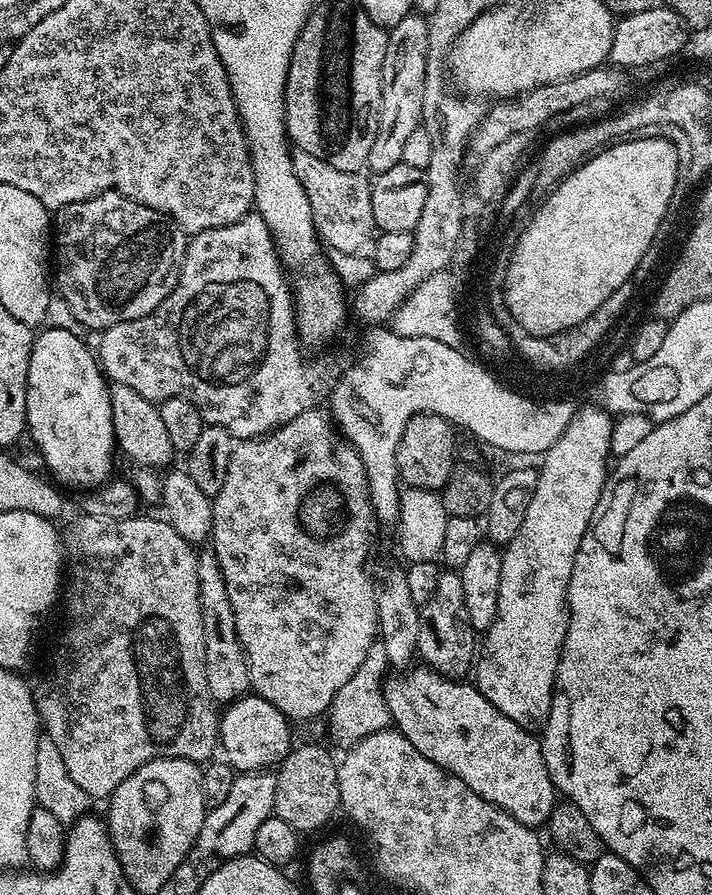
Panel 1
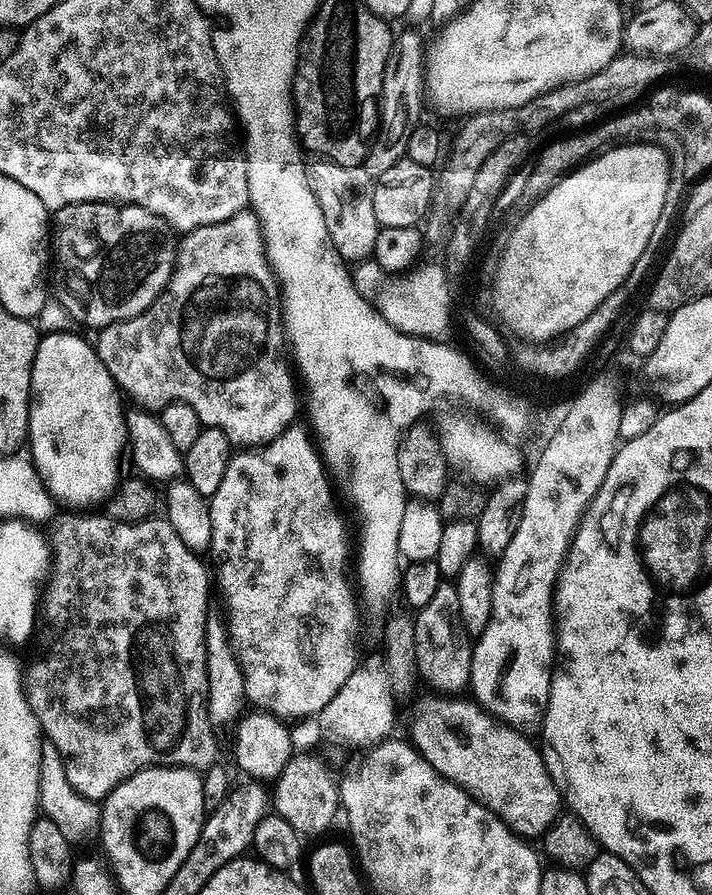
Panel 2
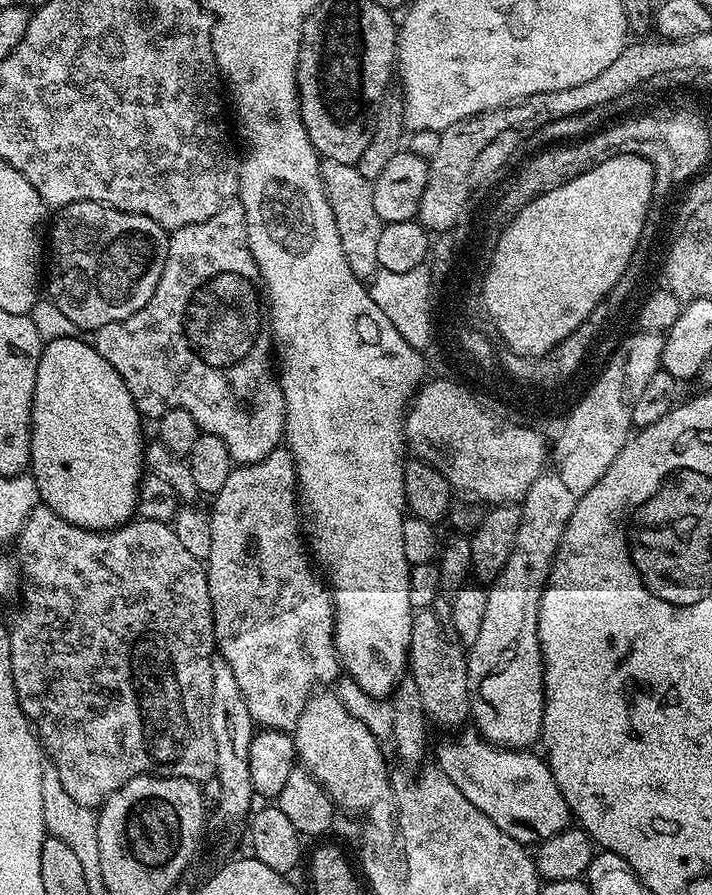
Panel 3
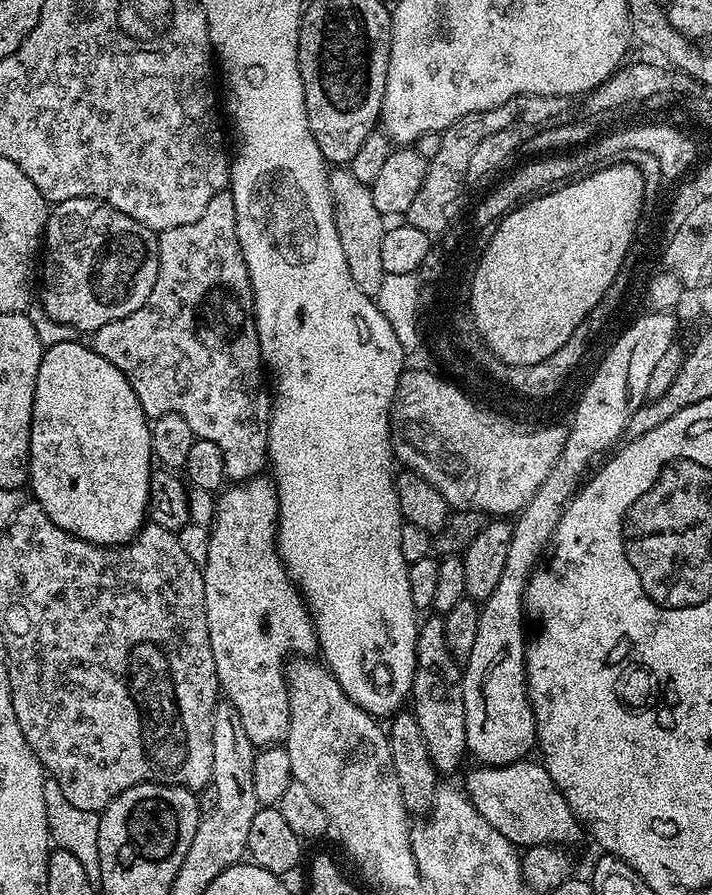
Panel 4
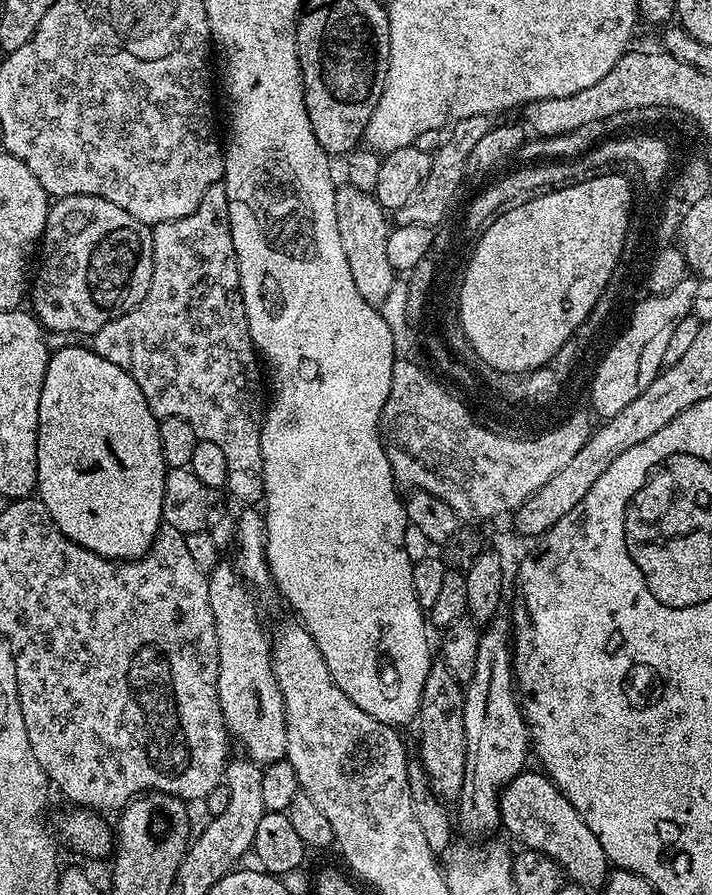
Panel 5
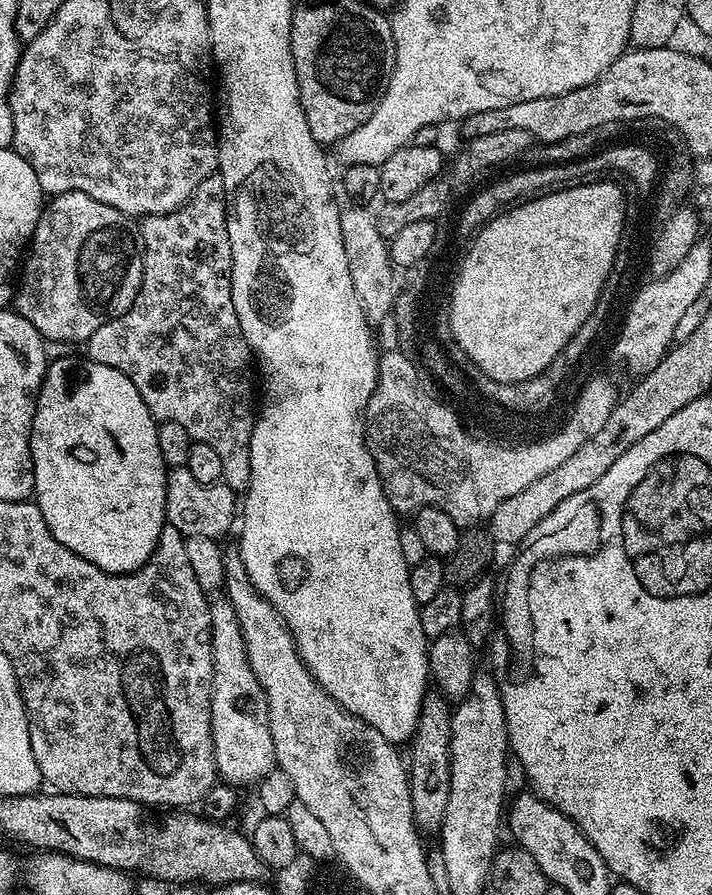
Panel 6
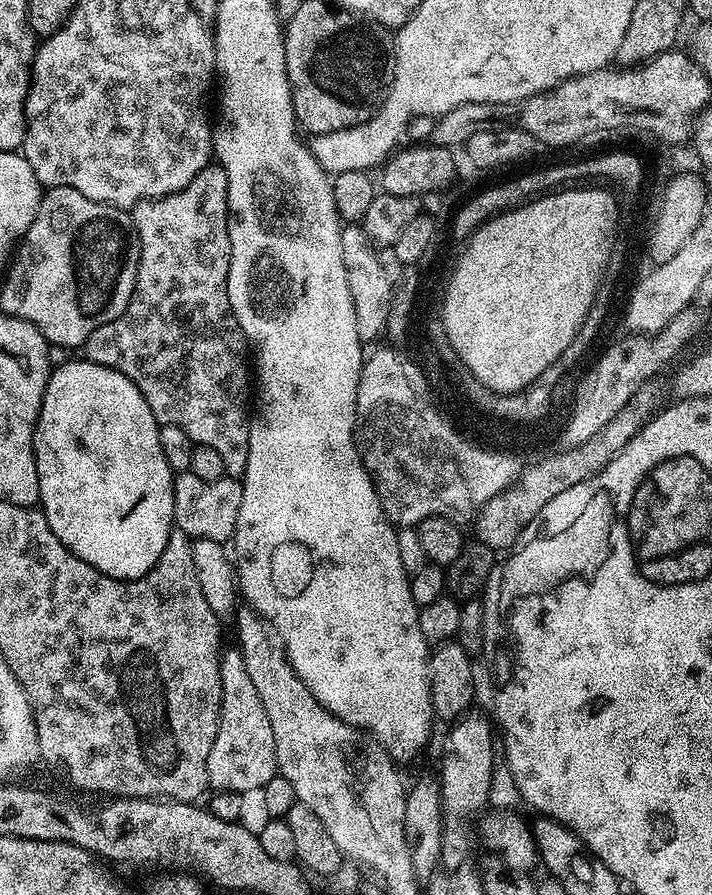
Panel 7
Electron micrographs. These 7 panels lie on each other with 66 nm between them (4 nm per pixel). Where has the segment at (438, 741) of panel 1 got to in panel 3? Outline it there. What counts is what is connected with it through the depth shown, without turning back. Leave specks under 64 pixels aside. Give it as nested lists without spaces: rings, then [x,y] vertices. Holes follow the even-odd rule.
[[[464,730],[453,736],[456,736],[453,740],[444,740],[437,746],[435,767],[444,772],[498,830],[510,834],[519,844],[536,846],[569,827],[566,798],[562,798],[562,790],[558,790],[558,782],[554,782],[547,763],[541,757],[539,760],[535,751],[497,748],[475,730]]]

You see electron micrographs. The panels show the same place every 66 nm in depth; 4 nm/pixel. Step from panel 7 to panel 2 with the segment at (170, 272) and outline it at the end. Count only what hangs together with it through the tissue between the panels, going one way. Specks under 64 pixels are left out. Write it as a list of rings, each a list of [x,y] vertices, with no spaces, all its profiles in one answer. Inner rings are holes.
[[[251,210],[234,214],[226,222],[183,233],[172,277],[160,297],[142,314],[107,324],[95,336],[94,347],[102,366],[110,370],[121,393],[145,412],[158,414],[174,402],[186,402],[203,427],[222,430],[233,446],[244,450],[269,444],[293,427],[298,384],[282,347],[280,290],[264,255],[260,223]]]

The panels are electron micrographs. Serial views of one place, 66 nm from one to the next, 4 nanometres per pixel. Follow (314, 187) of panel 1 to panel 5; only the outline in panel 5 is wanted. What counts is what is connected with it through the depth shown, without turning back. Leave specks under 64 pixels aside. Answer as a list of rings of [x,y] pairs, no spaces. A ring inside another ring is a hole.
[[[347,182],[336,189],[336,213],[338,234],[342,237],[342,250],[346,250],[346,263],[350,266],[350,275],[354,277],[354,286],[358,286],[358,294],[362,294],[366,302],[379,306],[386,302],[390,290],[398,283],[398,274],[390,266],[386,255],[389,213],[377,202],[373,193],[358,190]]]

